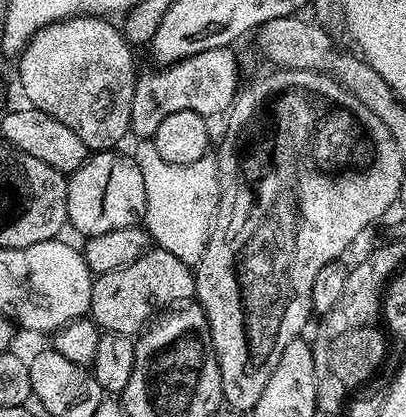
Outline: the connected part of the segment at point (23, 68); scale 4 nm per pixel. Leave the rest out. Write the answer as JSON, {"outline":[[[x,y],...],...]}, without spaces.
{"outline":[[[68,17],[65,21],[56,21],[47,27],[43,27],[38,33],[34,33],[30,41],[25,45],[24,51],[19,55],[21,61],[17,65],[17,73],[21,76],[21,89],[25,92],[25,97],[30,106],[39,111],[43,111],[47,115],[51,115],[55,119],[59,119],[59,123],[63,123],[67,127],[71,127],[71,131],[75,131],[75,135],[79,135],[79,139],[83,139],[83,143],[90,151],[113,151],[118,148],[117,145],[125,136],[130,136],[131,126],[133,123],[133,96],[135,95],[135,87],[139,76],[139,69],[133,66],[133,53],[128,41],[125,39],[124,32],[120,28],[117,29],[112,25],[112,20],[103,17]]]}

